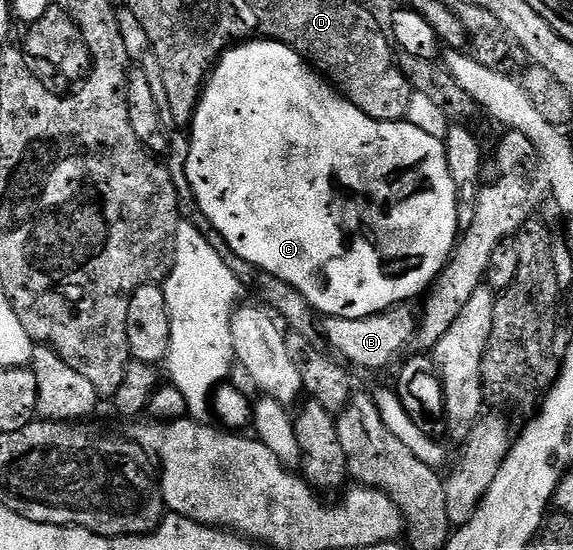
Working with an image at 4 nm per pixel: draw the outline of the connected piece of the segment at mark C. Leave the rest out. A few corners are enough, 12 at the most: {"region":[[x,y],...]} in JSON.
{"region":[[279,40],[219,56],[186,181],[323,317],[417,301],[445,143]]}

